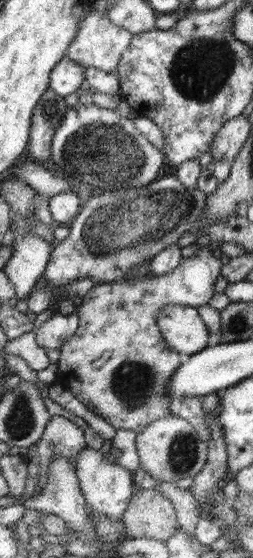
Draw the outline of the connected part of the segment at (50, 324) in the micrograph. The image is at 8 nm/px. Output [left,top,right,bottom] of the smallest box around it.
[35,310,79,349]

